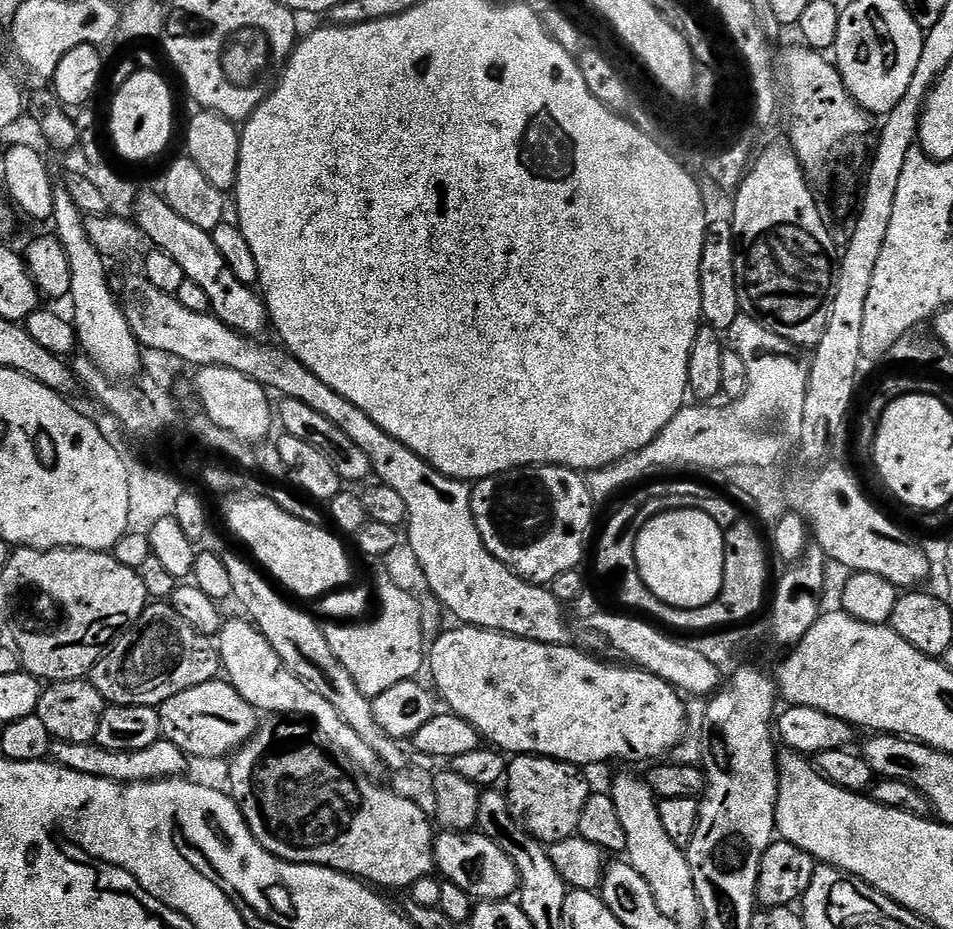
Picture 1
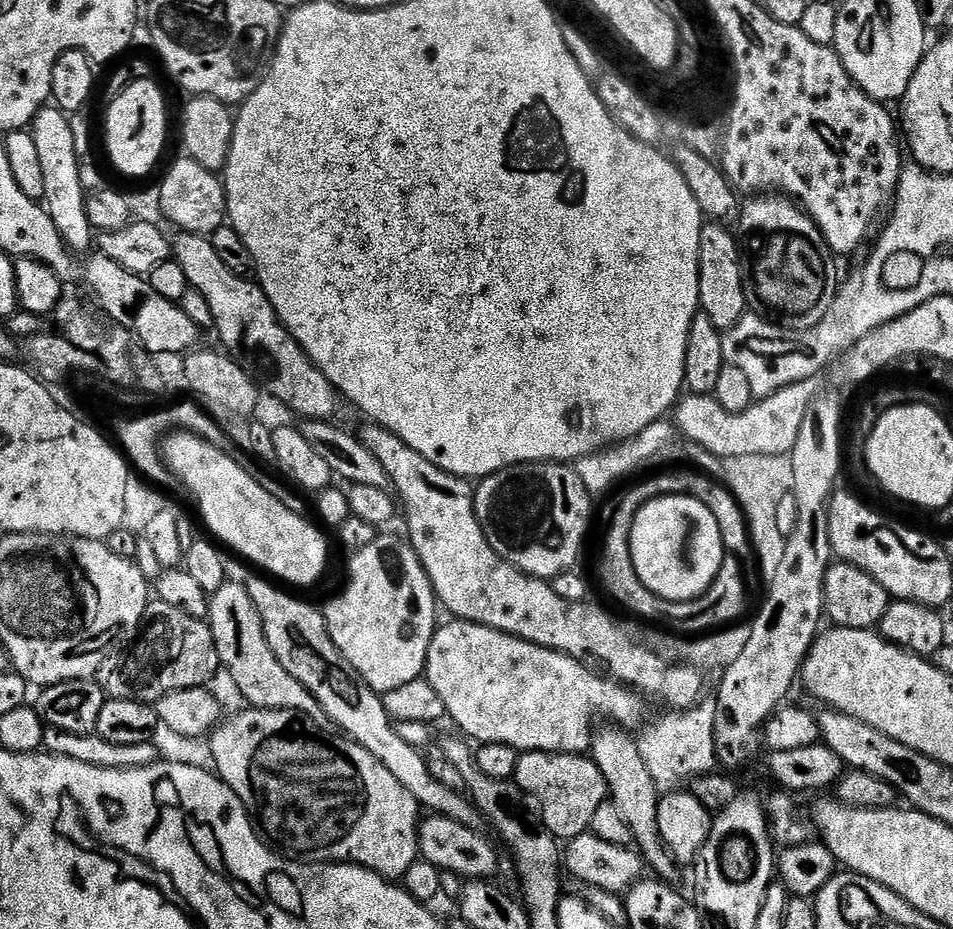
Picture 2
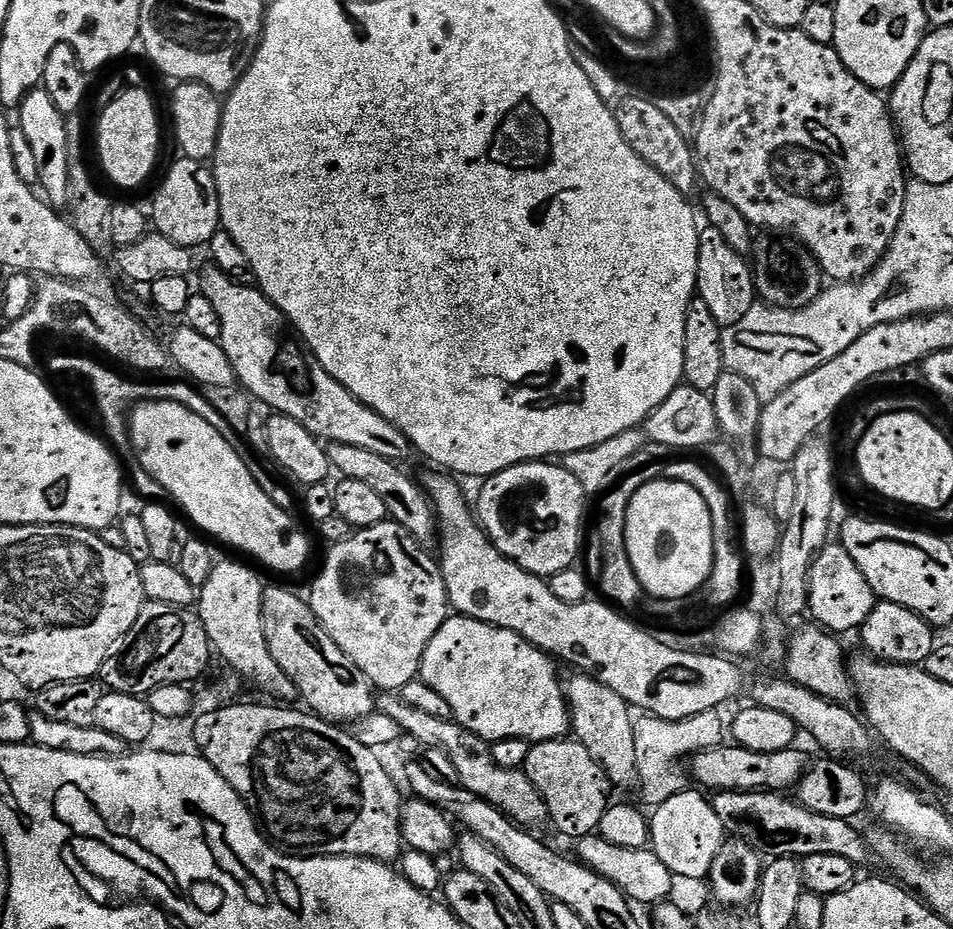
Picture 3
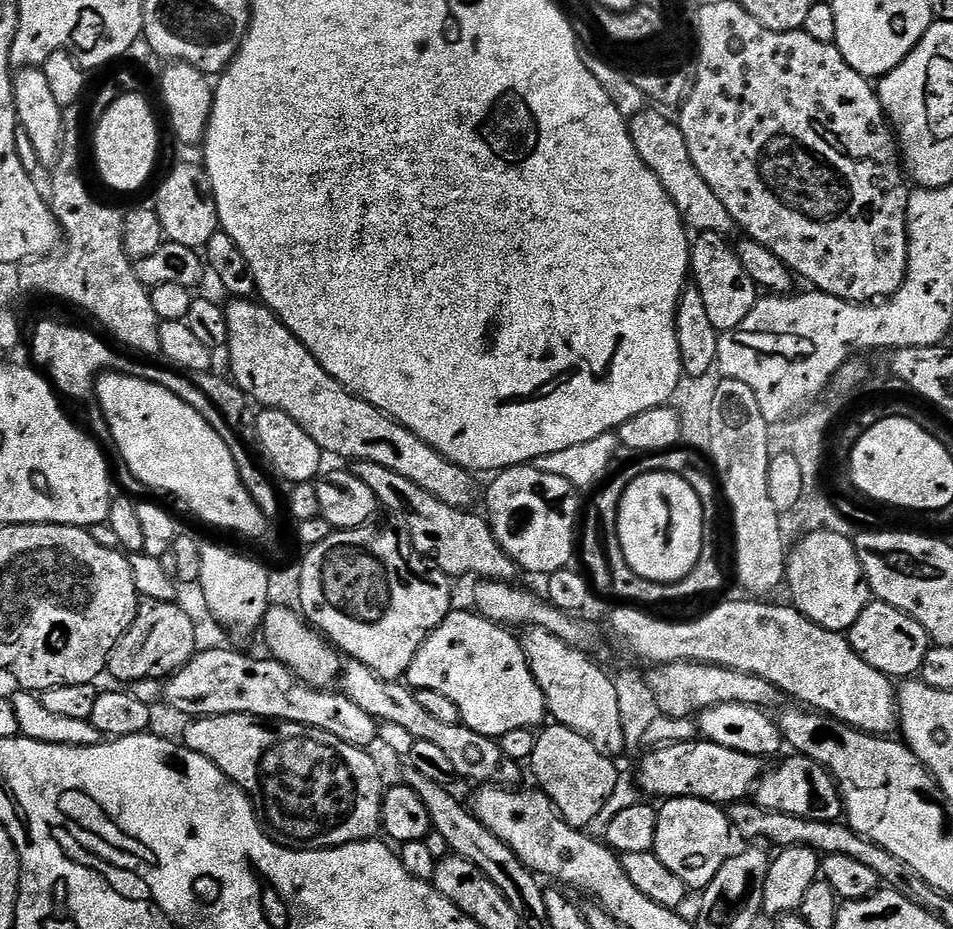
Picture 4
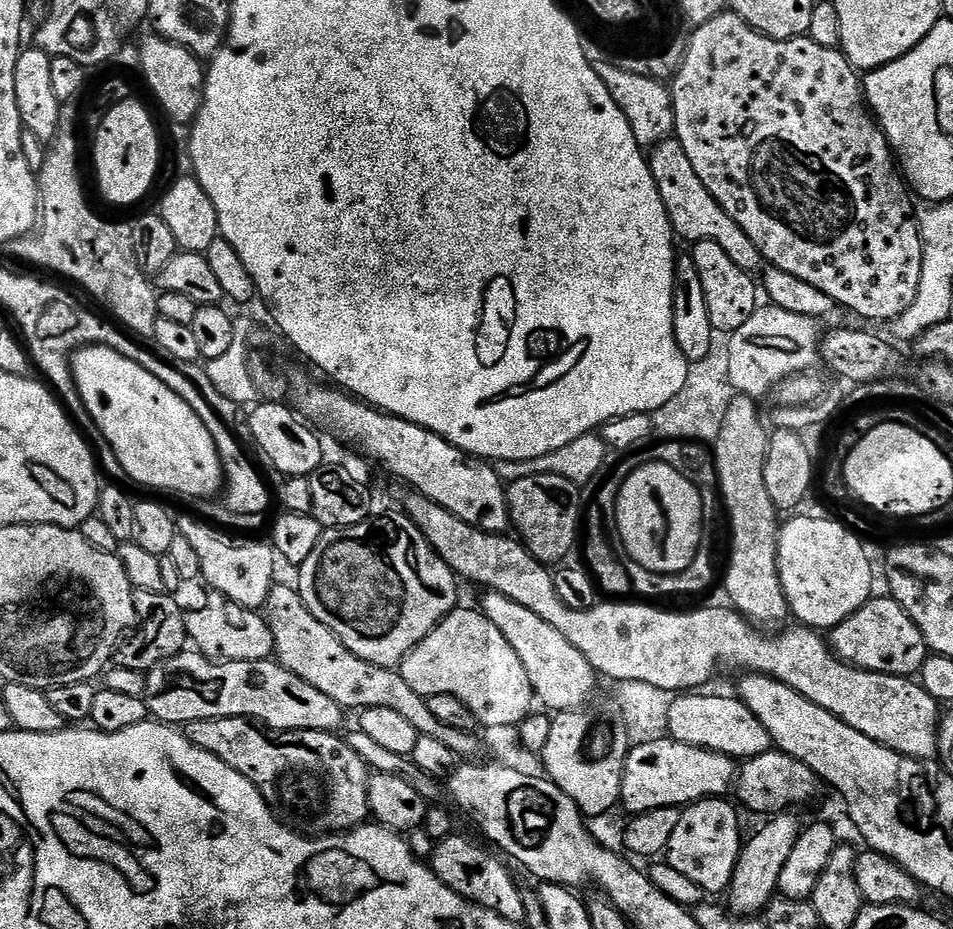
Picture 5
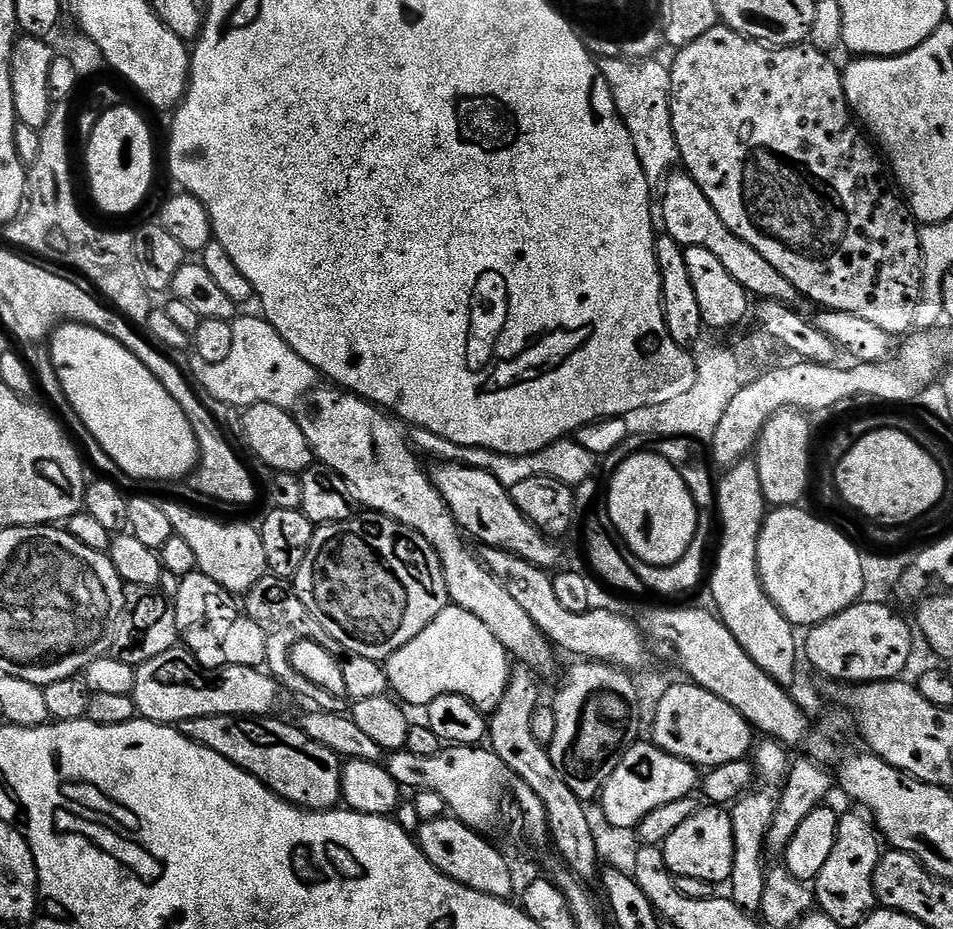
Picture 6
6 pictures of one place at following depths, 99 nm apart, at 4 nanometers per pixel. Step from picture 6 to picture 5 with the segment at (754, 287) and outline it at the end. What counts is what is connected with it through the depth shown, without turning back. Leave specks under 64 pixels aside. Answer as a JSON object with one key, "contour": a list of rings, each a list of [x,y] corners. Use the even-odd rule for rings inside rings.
{"contour":[[[665,138],[651,149],[647,157],[648,169],[656,183],[656,195],[662,205],[662,212],[668,215],[672,228],[687,242],[699,242],[705,240],[716,244],[734,261],[740,268],[753,270],[762,264],[760,249],[748,239],[739,226],[722,211],[716,199],[706,190],[706,186],[694,174],[694,168],[690,166],[690,160],[682,150],[679,140]]]}

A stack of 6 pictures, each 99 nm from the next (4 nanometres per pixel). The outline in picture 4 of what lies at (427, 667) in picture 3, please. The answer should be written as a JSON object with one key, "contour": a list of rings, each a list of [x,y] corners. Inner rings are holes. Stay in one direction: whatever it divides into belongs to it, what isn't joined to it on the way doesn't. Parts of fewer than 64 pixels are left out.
{"contour":[[[475,611],[449,612],[414,654],[407,683],[450,698],[458,706],[460,723],[483,736],[498,738],[510,730],[539,729],[548,716],[548,704],[530,670],[523,643],[508,632]]]}

